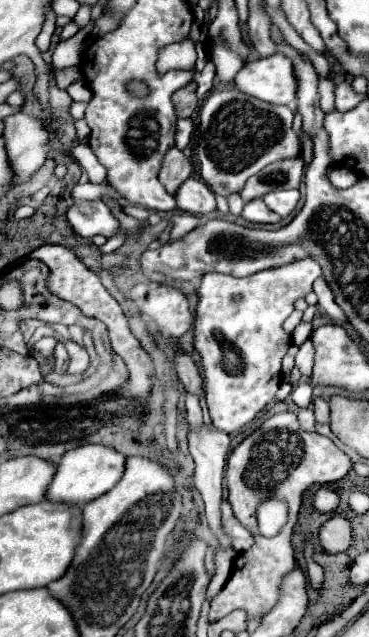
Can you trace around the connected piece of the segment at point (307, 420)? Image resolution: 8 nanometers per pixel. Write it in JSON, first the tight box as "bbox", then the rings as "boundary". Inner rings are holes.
{"bbox":[297,408,315,432],"boundary":[[[311,408],[299,410],[297,416],[299,416],[299,422],[301,422],[301,428],[303,430],[309,430],[309,432],[315,430],[315,418],[313,418],[313,410]]]}

